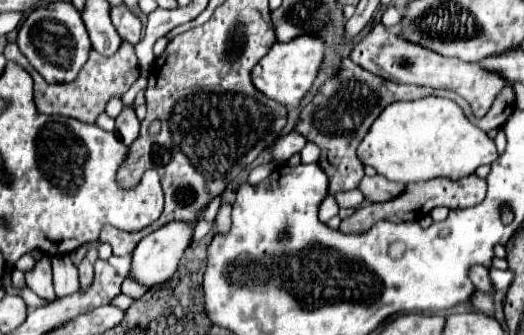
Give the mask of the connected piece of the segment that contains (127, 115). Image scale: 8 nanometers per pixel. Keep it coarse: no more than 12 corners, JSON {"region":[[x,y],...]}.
{"region":[[144,90],[115,120],[115,130],[125,146],[137,138],[135,108],[145,104]]}

